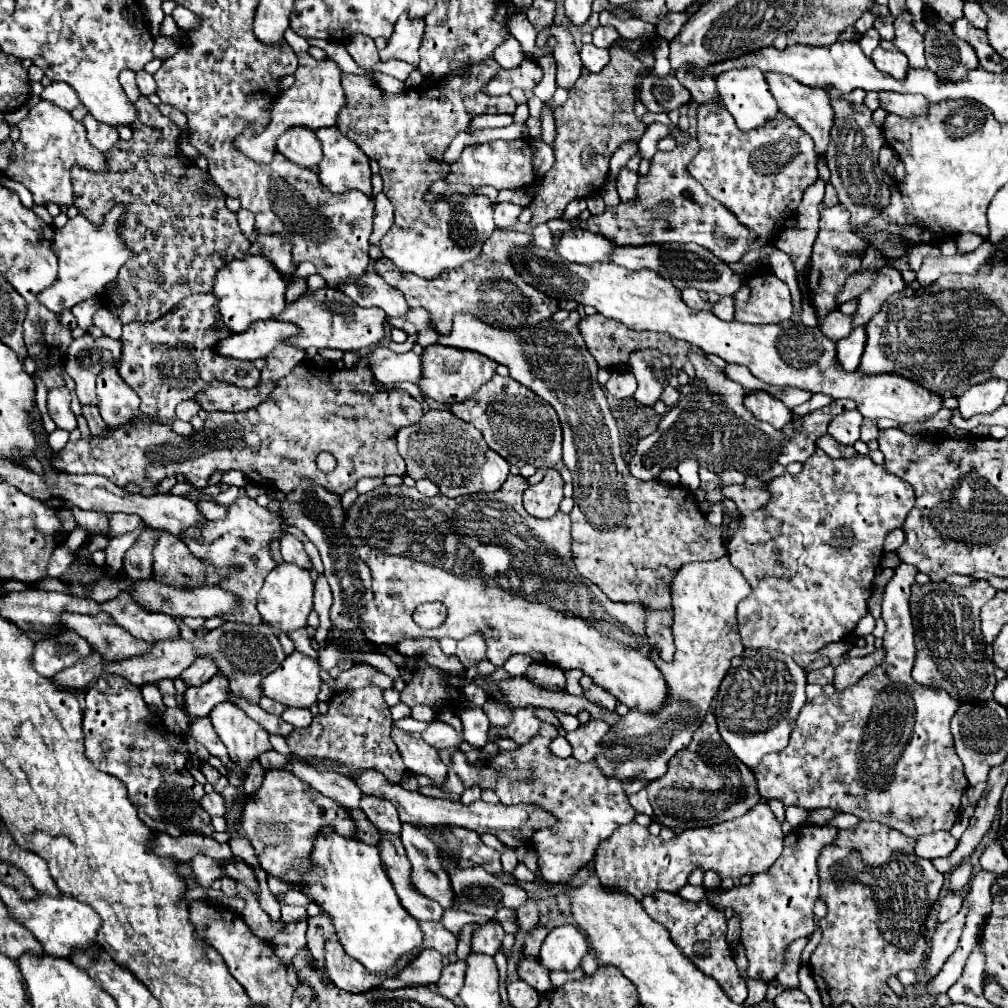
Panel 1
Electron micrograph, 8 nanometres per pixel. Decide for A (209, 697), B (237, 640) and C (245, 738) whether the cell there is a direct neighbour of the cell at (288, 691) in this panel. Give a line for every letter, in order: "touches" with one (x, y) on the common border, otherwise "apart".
A: apart
B: touches (270, 673)
C: apart

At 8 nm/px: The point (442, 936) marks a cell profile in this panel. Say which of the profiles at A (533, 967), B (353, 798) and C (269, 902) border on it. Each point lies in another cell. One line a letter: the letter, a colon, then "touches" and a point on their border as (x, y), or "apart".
A: apart
B: apart
C: apart

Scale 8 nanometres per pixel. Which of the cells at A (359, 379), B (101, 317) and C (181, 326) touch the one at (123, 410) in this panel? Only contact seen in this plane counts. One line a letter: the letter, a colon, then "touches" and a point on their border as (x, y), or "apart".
A: touches (125, 424)
B: apart
C: touches (131, 389)

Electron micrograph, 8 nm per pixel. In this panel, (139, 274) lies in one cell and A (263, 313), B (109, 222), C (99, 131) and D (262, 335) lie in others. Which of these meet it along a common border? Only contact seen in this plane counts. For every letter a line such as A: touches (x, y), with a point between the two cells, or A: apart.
A: touches (224, 267)
B: touches (122, 237)
C: touches (115, 146)
D: apart

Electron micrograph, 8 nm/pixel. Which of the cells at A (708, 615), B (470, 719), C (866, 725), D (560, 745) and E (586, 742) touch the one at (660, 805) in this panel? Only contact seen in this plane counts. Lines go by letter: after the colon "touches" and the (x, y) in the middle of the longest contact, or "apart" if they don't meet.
A: touches (680, 749)
B: apart
C: touches (757, 784)
D: apart
E: apart

